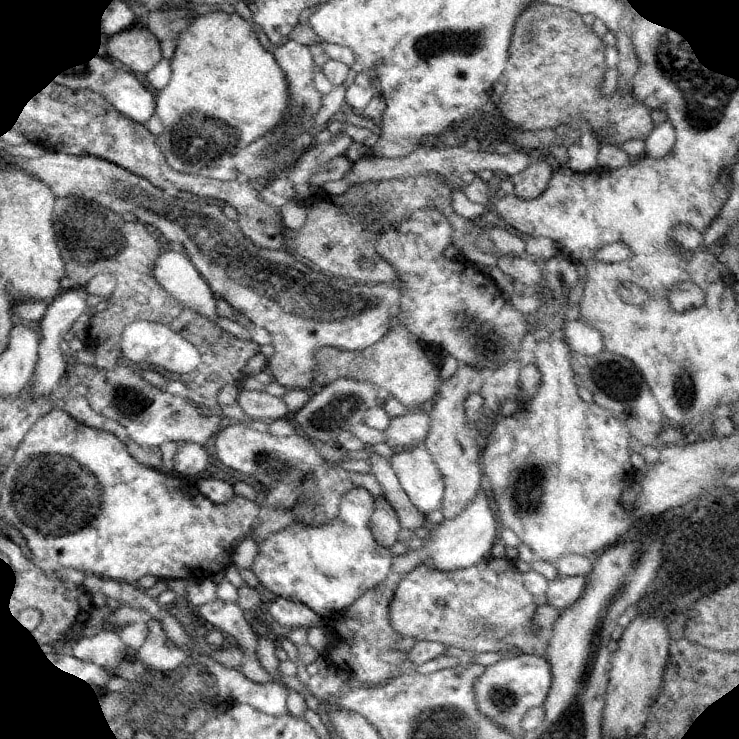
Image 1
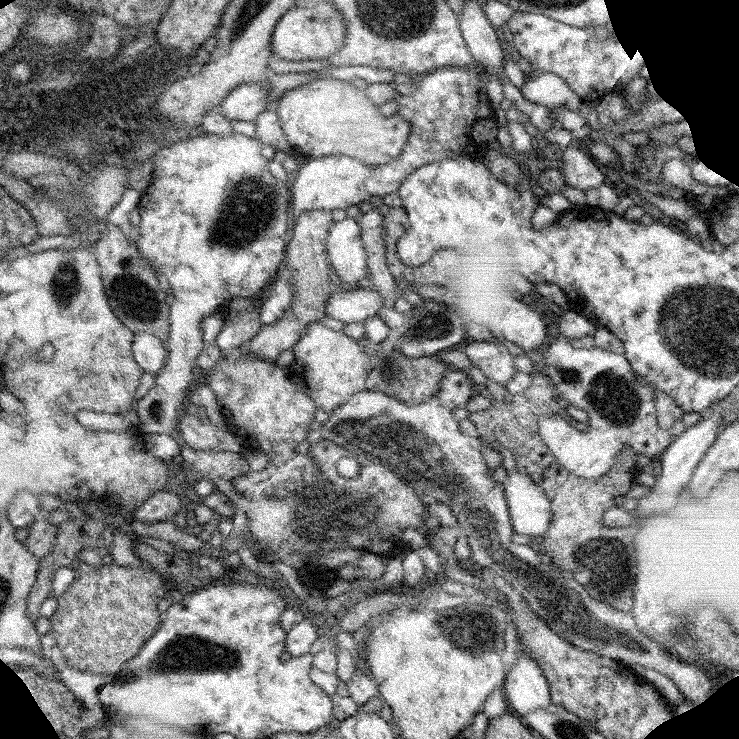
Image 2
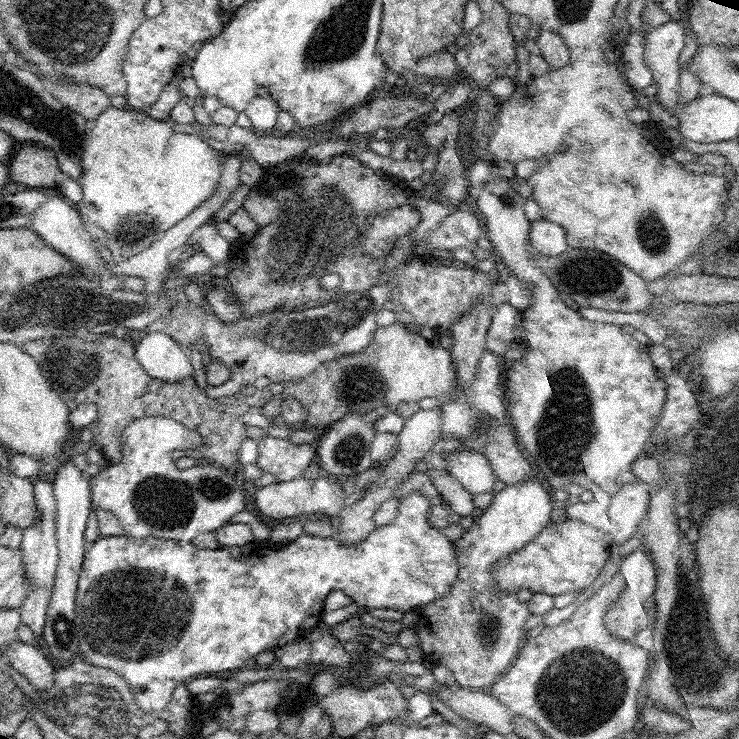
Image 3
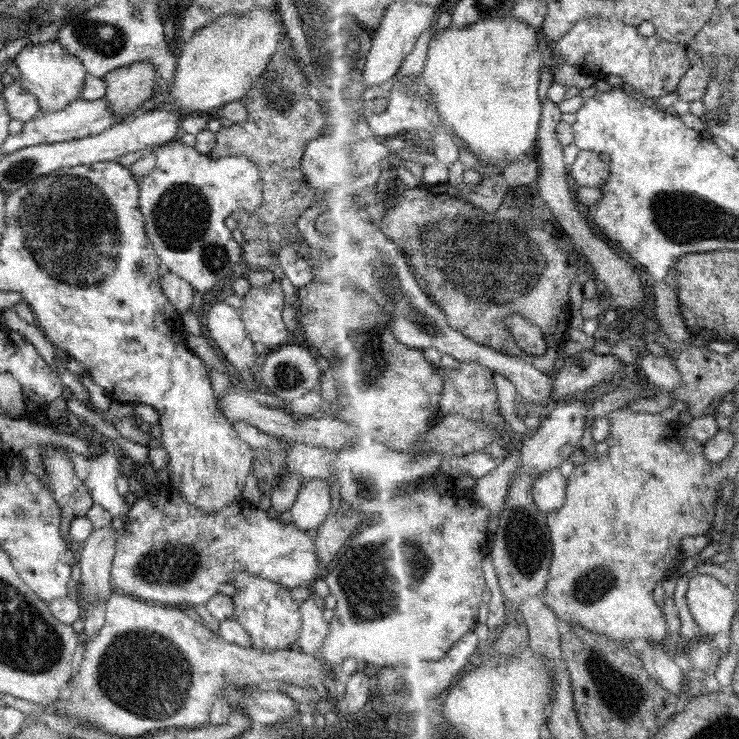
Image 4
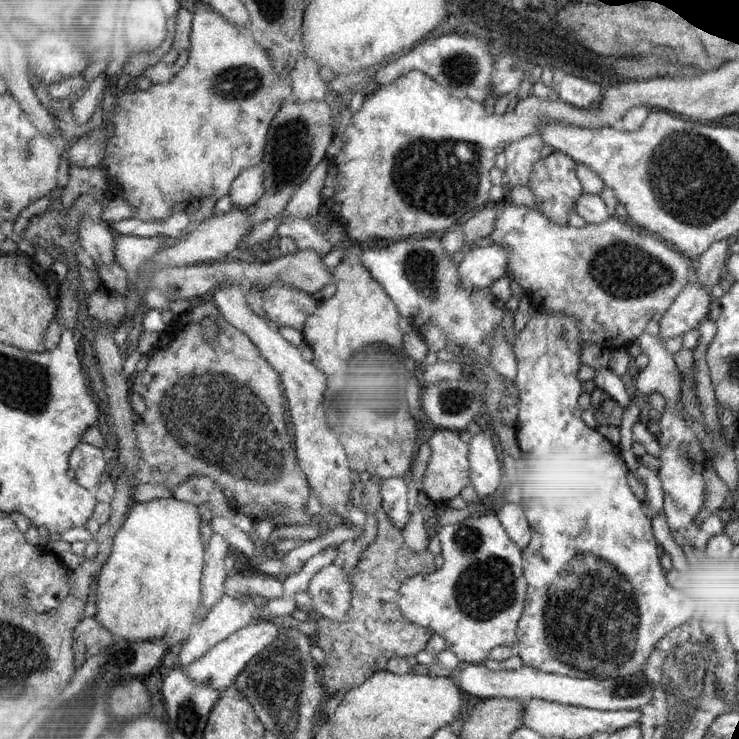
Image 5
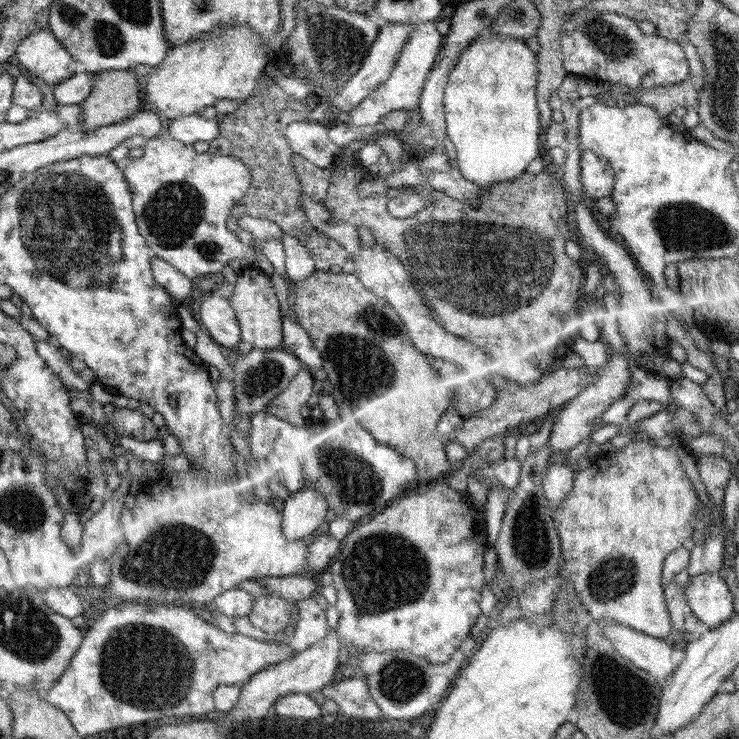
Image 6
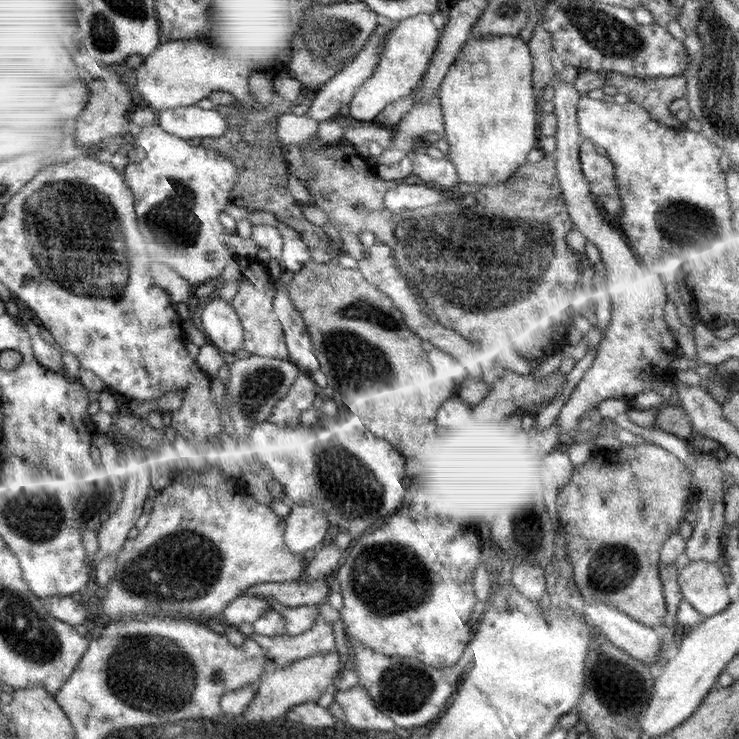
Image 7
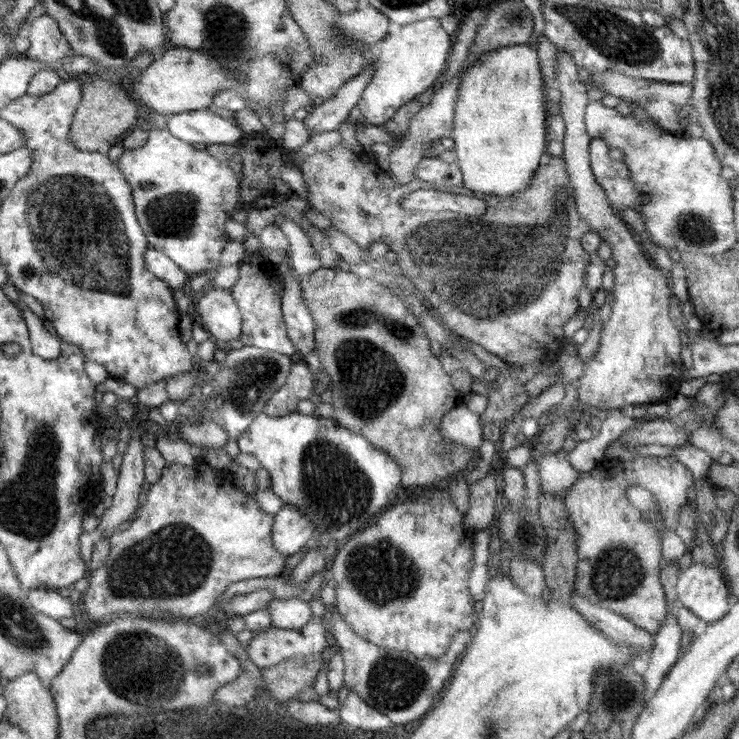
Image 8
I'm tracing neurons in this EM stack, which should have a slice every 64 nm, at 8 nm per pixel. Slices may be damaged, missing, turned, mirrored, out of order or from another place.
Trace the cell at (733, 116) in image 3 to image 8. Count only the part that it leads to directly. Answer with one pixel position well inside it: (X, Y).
(701, 588)

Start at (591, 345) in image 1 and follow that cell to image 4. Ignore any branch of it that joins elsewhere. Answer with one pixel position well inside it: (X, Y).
(549, 491)

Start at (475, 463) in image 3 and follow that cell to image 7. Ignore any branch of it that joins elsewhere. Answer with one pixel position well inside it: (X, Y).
(305, 528)

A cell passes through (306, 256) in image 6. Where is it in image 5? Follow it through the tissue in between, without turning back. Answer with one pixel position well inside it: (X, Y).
(393, 491)

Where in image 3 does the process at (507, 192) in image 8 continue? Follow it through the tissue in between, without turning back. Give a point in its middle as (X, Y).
(140, 176)

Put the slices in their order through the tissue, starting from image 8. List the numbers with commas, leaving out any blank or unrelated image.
8, 7, 6, 5, 4, 3, 2, 1

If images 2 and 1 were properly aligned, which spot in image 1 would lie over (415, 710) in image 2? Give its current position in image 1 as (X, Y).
(235, 48)

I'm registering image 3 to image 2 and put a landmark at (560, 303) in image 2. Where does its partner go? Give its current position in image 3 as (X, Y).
(266, 542)

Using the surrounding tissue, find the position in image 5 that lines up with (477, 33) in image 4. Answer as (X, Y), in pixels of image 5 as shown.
(144, 635)

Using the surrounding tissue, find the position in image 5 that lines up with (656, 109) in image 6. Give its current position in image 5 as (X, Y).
(2, 502)

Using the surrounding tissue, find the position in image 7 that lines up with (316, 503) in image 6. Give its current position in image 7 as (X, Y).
(321, 510)

